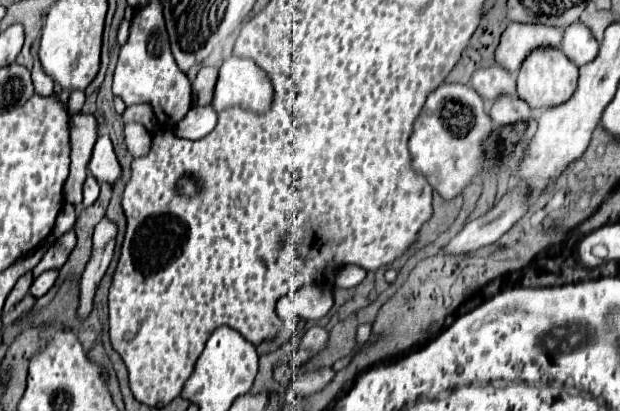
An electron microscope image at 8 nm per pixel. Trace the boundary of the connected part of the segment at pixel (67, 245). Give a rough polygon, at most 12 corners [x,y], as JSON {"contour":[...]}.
{"contour":[[73,230],[57,238],[33,268],[33,276],[59,270],[77,244]]}

